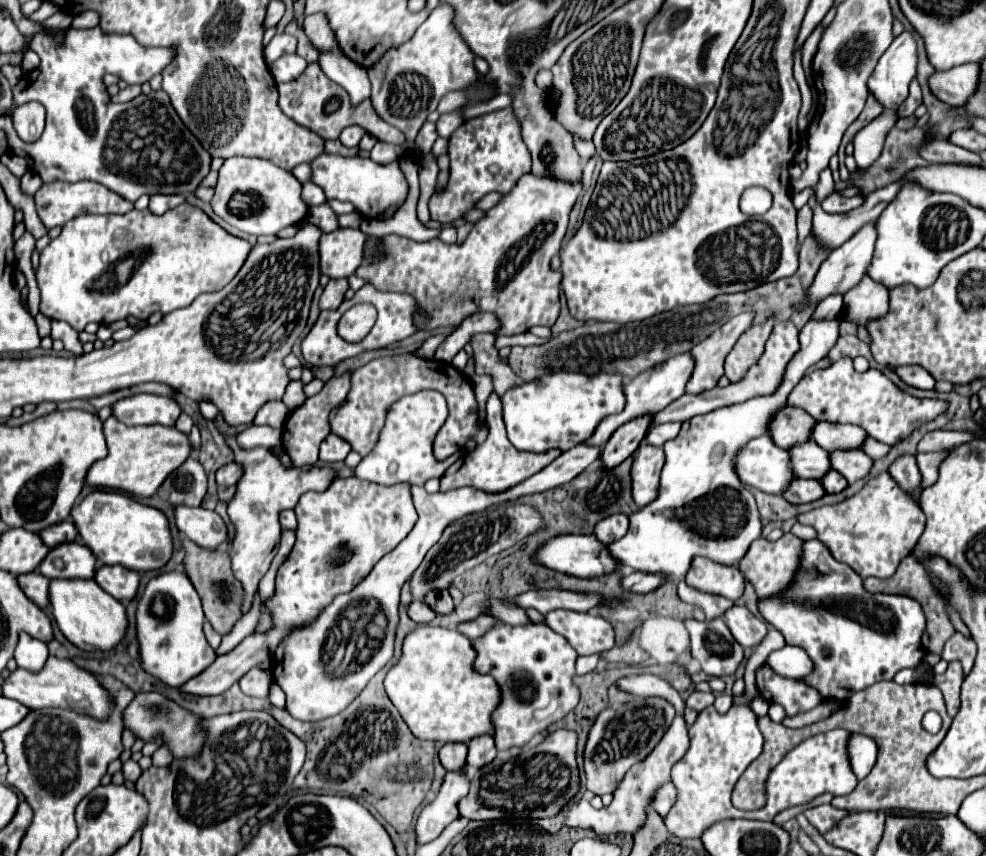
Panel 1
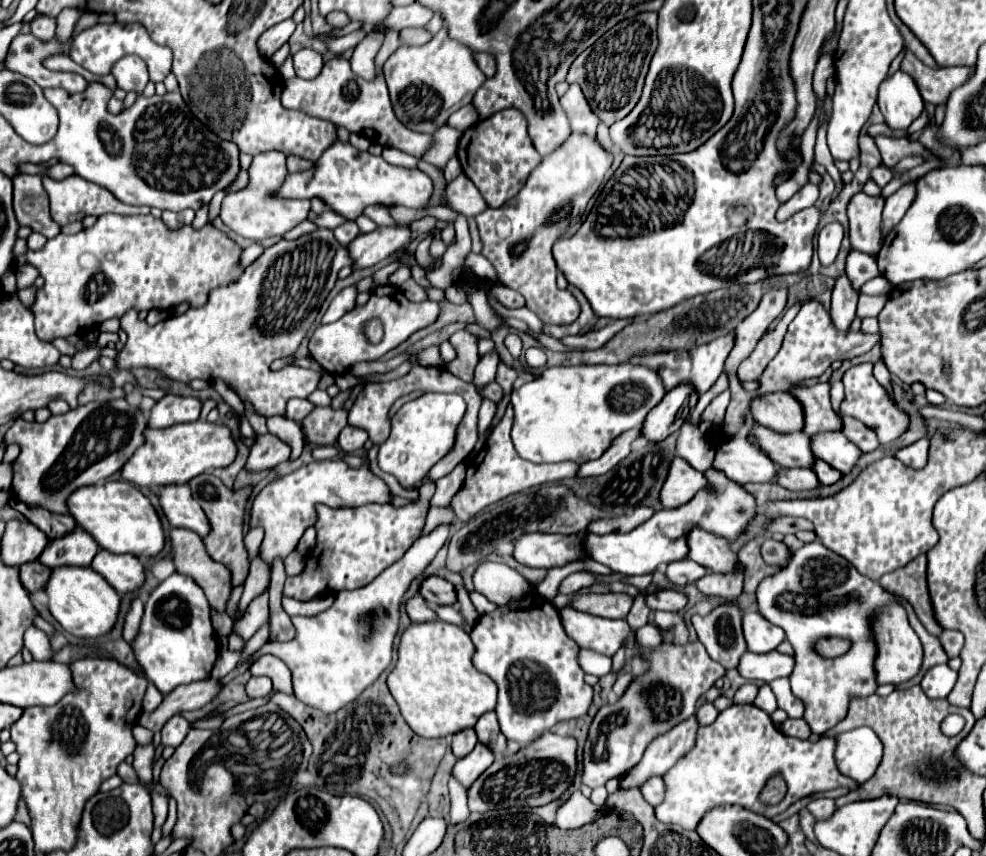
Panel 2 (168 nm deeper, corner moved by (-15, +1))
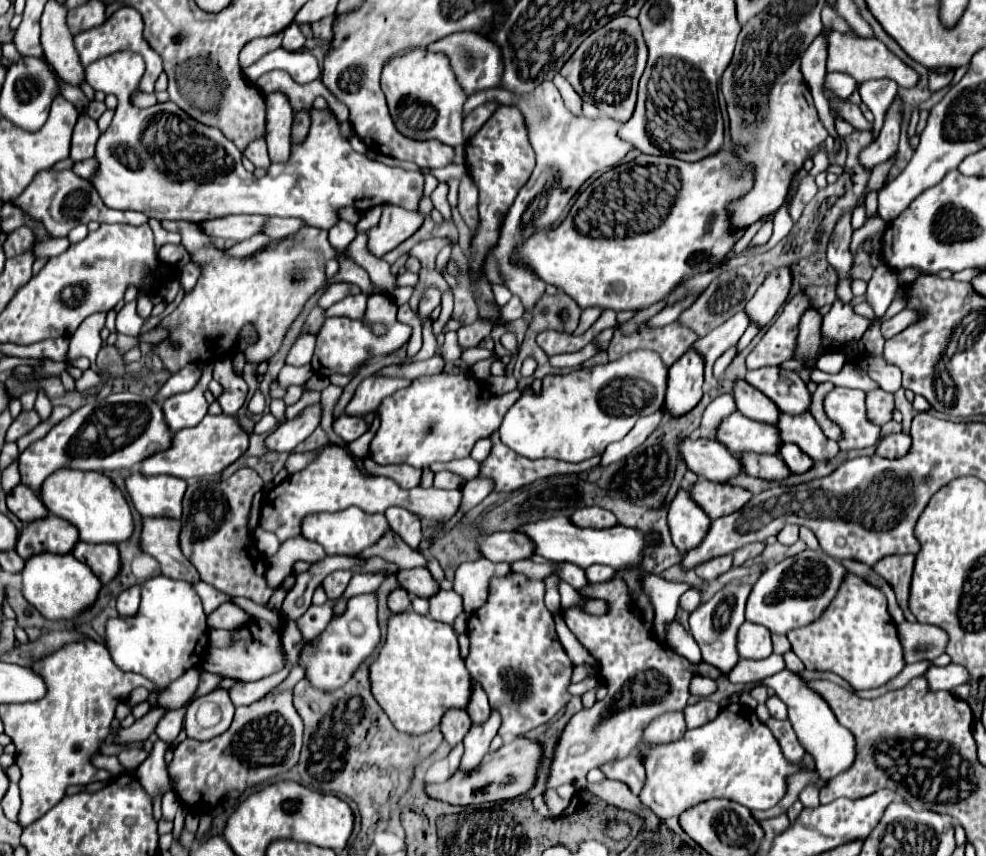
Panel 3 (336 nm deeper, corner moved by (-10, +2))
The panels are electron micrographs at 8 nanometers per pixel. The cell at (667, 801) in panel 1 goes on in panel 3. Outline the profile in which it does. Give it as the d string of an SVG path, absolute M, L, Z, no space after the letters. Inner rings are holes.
M629 754L625 758L601 764L599 770L609 778L609 780L619 780L625 782L633 794L639 794L643 788L643 780L645 780L645 770L639 762L639 758L635 758L635 754Z

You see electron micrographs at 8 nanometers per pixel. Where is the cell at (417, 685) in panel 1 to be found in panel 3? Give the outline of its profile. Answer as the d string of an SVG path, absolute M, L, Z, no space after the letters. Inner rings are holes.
M413 610L389 616L385 644L377 660L369 666L369 682L377 704L389 716L391 724L399 732L407 732L407 734L425 734L437 728L447 708L465 708L471 696L471 676L459 656L455 630L449 624L429 620L427 616L421 616Z

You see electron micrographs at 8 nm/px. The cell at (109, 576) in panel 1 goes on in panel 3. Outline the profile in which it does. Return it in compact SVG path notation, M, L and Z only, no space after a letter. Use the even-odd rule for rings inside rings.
M77 542L71 554L87 564L103 584L111 582L121 570L117 546L87 546L87 542Z

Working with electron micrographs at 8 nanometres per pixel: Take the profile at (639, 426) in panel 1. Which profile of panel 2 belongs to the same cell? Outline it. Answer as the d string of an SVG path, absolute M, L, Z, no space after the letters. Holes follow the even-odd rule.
M692 385L674 387L646 415L646 421L642 425L642 437L646 437L652 443L658 443L660 439L666 439L670 433L678 431L686 421L690 409L696 405L696 401L698 395L692 389Z

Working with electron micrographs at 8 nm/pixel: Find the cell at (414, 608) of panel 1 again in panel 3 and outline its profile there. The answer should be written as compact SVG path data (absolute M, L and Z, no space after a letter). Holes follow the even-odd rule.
M395 588L395 590L391 590L389 592L389 596L387 596L387 606L389 606L389 610L391 612L405 612L405 610L409 610L409 606L411 606L411 598L409 598L409 594L407 594L407 590L403 590L403 588Z

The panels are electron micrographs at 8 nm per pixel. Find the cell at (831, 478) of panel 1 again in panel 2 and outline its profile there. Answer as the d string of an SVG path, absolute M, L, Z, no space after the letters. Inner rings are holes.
M816 459L814 473L818 475L818 479L820 479L822 485L834 485L834 483L838 483L844 477L840 471L836 471L834 467L828 467L828 463L824 463L820 459Z

